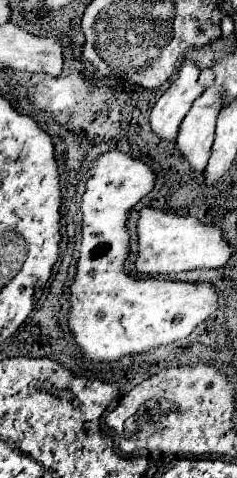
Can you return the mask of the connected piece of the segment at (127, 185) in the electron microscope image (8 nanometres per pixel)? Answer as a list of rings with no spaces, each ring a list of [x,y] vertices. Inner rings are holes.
[[[109,151],[99,155],[91,163],[91,177],[87,181],[87,191],[83,195],[83,247],[79,251],[77,277],[71,285],[71,311],[69,325],[81,347],[87,361],[117,361],[125,355],[145,353],[161,345],[169,345],[173,341],[185,339],[197,325],[201,325],[209,315],[213,315],[221,307],[221,291],[211,283],[185,283],[185,281],[169,281],[169,279],[137,279],[131,271],[125,269],[129,257],[131,235],[127,231],[127,217],[135,205],[151,193],[155,187],[157,175],[153,169],[121,151]]]

